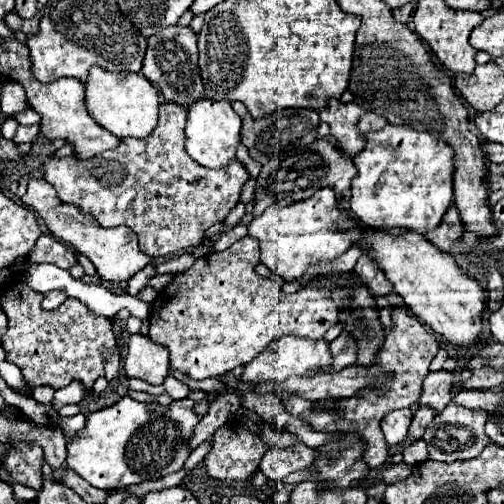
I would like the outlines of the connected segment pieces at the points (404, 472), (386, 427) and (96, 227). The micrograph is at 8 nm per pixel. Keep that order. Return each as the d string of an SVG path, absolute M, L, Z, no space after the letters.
M399 463L399 465L393 465L393 467L385 467L381 473L383 473L383 481L389 485L393 481L407 479L409 473L411 473L411 467L405 465L405 463Z
M397 409L397 411L391 411L383 417L381 421L381 429L385 433L385 441L389 445L397 445L401 443L405 437L407 437L407 431L409 431L409 425L411 425L411 409Z
M43 179L29 181L27 193L23 195L23 205L33 209L35 213L39 213L39 217L45 221L45 225L53 233L53 237L61 239L67 245L73 245L75 251L87 255L103 281L111 281L111 283L129 281L137 271L141 271L145 265L151 263L151 257L139 249L137 235L129 227L103 229L91 215L85 215L75 205L63 203L55 195L55 189Z

